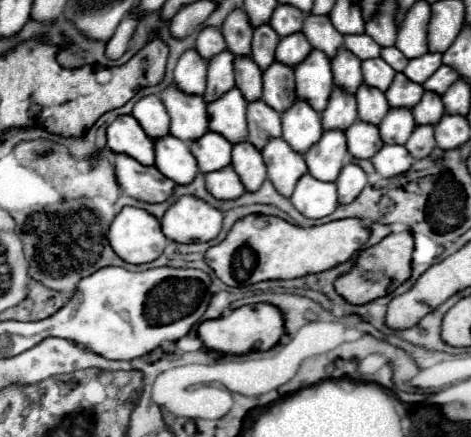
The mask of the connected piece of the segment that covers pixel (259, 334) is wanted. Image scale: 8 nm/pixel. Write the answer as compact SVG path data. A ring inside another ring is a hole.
M257 303L257 305L245 305L235 309L227 317L217 317L199 323L197 335L203 341L203 347L215 353L225 353L225 355L247 355L251 351L267 351L271 349L281 335L285 333L283 327L283 317L277 307L269 303Z

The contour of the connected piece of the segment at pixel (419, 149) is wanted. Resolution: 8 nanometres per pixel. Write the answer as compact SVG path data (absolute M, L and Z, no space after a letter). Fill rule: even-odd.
M423 125L423 127L415 127L413 135L409 137L409 141L405 143L407 151L415 157L415 159L423 159L427 155L431 155L431 151L435 149L435 139L433 139L433 125Z

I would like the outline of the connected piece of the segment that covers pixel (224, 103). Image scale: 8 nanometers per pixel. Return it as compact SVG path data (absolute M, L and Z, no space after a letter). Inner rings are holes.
M233 87L223 95L223 99L217 99L215 103L207 105L209 113L209 129L213 133L223 135L229 143L243 143L247 141L247 117L245 117L247 101L243 99L241 91Z

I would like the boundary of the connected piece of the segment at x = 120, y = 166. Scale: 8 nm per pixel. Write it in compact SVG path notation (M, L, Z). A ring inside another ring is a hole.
M117 155L117 181L125 195L143 203L163 203L173 195L175 183L159 173L157 167L143 167L139 161Z

